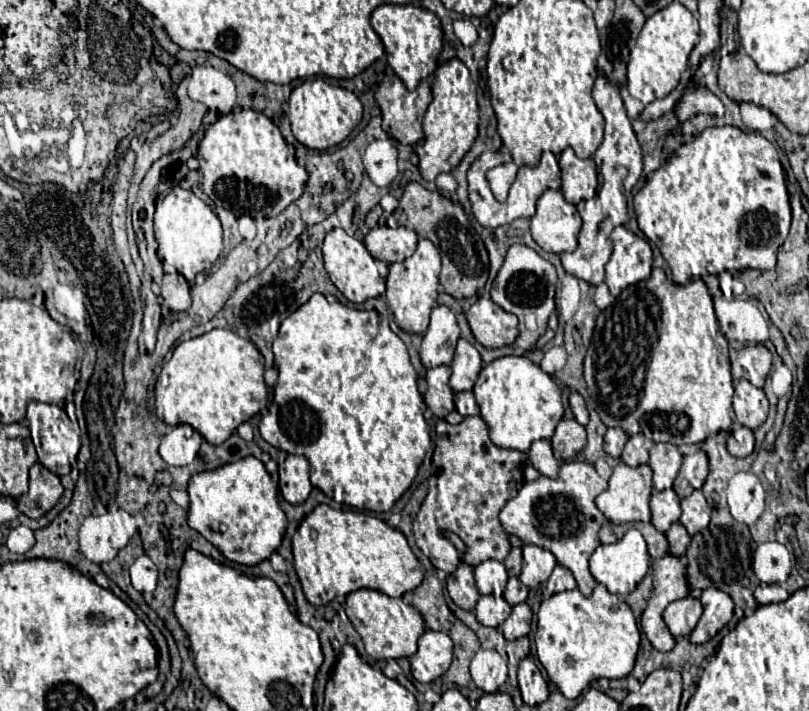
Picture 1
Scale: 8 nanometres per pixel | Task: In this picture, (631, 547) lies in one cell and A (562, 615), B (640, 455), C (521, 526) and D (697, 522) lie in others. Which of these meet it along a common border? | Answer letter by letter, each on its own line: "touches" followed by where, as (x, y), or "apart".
A: touches (609, 589)
B: apart
C: touches (588, 564)
D: apart

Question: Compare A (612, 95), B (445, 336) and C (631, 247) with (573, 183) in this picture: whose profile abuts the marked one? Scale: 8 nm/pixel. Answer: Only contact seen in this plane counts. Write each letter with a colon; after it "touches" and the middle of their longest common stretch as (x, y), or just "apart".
A: touches (598, 184)
B: apart
C: apart

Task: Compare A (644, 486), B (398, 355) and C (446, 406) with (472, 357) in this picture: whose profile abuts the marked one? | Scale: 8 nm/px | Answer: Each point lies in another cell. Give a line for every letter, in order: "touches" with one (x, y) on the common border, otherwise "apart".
A: apart
B: apart
C: touches (449, 379)

